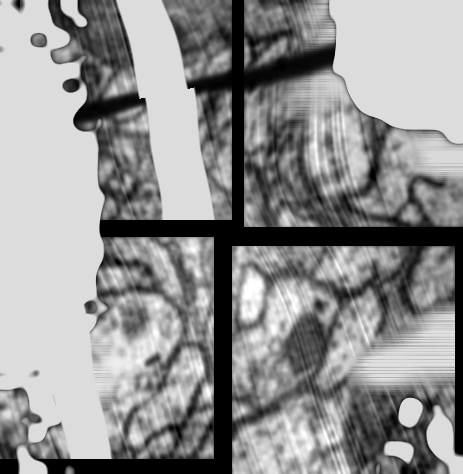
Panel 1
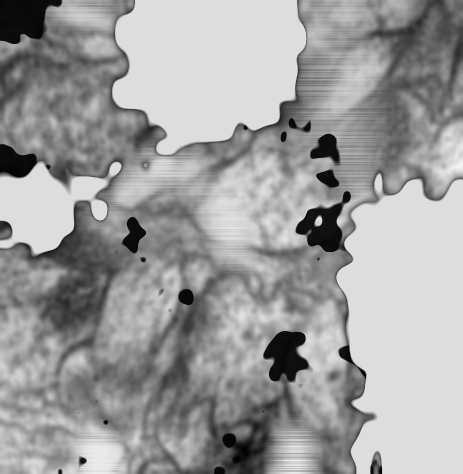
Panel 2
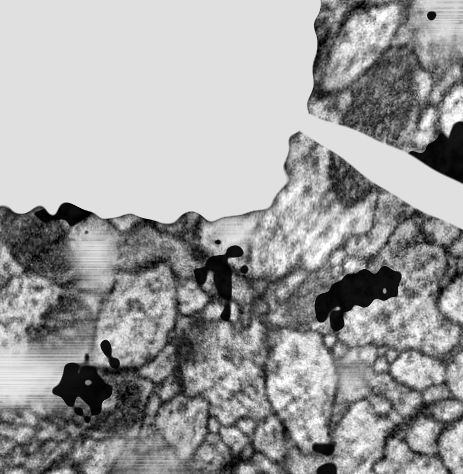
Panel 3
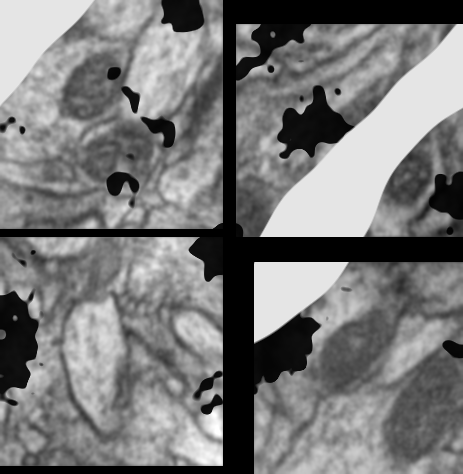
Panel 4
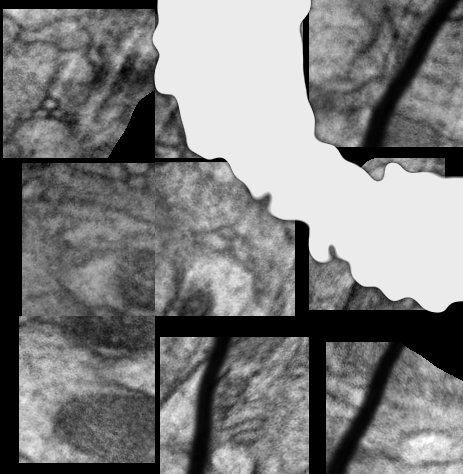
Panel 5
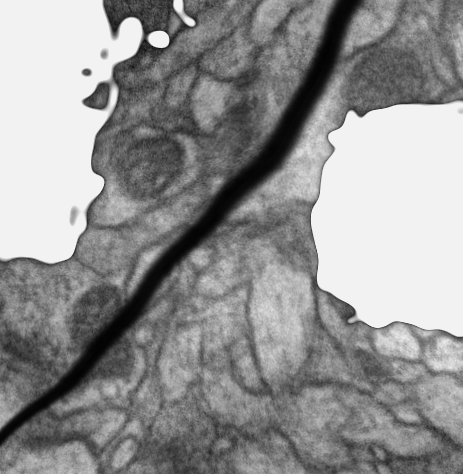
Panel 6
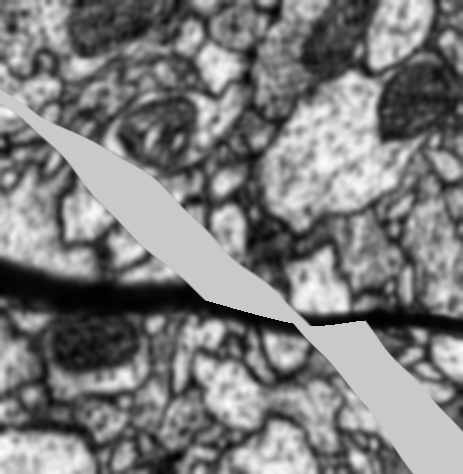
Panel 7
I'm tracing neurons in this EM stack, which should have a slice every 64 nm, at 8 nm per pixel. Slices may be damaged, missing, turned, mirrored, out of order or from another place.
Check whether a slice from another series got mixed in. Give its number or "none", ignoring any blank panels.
none

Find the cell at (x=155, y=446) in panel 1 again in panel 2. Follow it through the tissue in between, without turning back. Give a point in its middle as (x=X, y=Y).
(x=164, y=202)

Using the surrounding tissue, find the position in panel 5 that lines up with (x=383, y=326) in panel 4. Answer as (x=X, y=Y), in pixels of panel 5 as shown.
(x=140, y=334)

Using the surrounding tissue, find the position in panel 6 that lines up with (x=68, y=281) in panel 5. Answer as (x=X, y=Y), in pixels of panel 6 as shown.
(x=112, y=220)

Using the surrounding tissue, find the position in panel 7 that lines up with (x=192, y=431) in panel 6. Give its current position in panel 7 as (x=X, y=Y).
(x=194, y=443)

